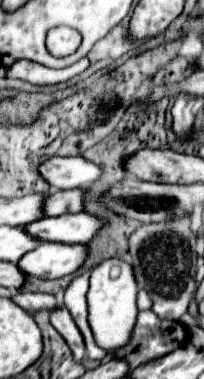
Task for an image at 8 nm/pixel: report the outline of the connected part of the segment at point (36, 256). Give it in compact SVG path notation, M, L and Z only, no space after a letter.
M41 243L37 249L23 255L17 265L29 277L59 279L81 269L87 259L89 259L87 245Z

